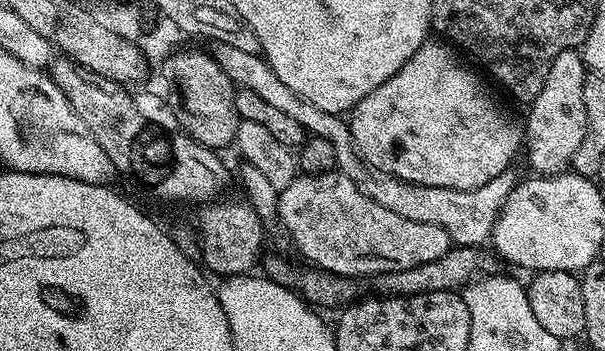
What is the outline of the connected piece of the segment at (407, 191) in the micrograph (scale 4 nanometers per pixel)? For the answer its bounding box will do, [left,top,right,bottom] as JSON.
[360,170,516,246]

